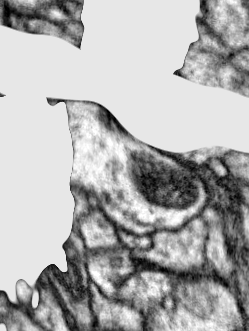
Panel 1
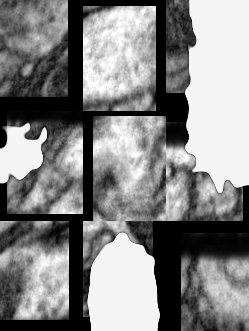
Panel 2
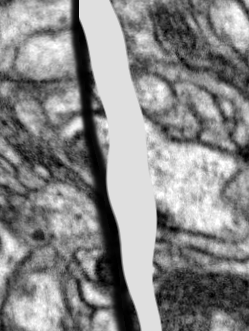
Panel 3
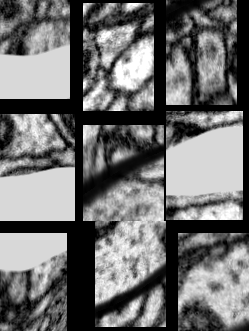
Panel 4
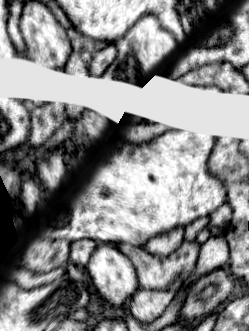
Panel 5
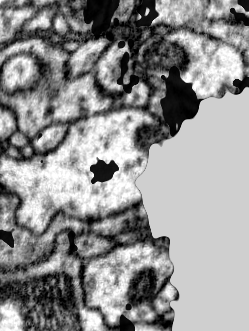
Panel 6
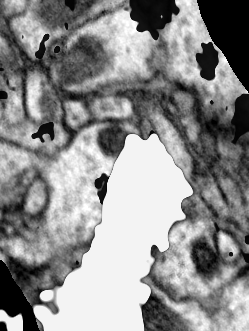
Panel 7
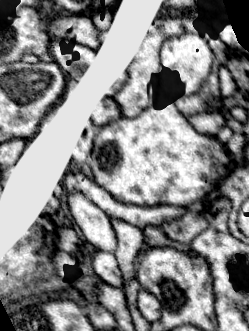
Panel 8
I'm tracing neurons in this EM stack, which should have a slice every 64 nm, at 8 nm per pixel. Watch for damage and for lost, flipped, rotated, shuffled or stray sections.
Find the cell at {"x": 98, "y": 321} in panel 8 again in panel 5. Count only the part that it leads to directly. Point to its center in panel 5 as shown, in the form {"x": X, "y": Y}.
{"x": 45, "y": 118}

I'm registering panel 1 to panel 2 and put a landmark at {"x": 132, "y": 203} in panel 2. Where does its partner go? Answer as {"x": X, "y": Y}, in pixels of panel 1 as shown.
{"x": 235, "y": 27}

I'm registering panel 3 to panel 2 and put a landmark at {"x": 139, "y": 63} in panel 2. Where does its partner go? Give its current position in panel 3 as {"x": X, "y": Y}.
{"x": 224, "y": 179}

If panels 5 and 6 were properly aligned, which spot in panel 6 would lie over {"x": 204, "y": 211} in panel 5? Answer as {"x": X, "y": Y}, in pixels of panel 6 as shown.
{"x": 18, "y": 158}

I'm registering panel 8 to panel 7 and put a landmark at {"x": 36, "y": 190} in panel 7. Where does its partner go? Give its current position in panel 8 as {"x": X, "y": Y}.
{"x": 191, "y": 116}

